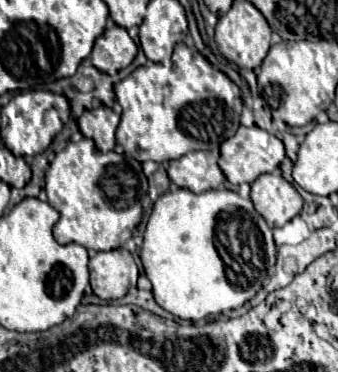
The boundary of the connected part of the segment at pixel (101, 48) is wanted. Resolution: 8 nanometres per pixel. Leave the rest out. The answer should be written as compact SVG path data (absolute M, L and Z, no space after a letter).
M111 25L95 41L91 52L91 62L99 71L114 75L123 67L127 67L135 59L137 52L138 46L129 37L127 29Z

